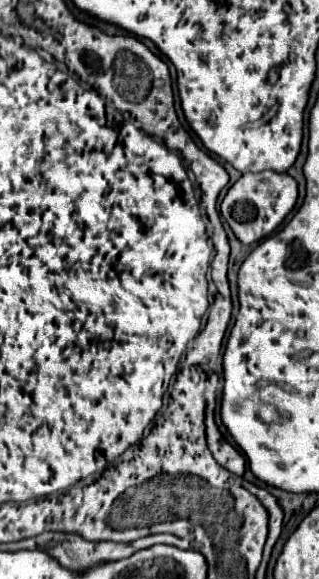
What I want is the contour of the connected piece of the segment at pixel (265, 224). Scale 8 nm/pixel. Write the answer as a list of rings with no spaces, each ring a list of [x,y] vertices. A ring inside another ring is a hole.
[[[278,171],[244,173],[228,189],[228,193],[220,205],[220,213],[232,227],[234,235],[242,243],[250,245],[250,243],[256,243],[256,241],[268,237],[270,233],[274,233],[280,227],[280,223],[284,221],[284,217],[294,209],[296,199],[298,199],[298,183],[288,173],[278,173]]]

